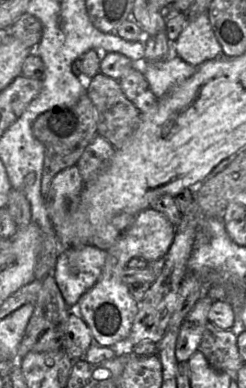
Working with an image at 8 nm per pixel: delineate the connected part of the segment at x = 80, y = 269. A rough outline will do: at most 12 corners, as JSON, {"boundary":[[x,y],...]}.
{"boundary":[[107,251],[62,252],[53,277],[68,307],[99,279]]}

